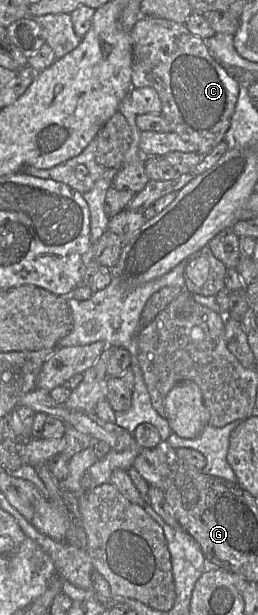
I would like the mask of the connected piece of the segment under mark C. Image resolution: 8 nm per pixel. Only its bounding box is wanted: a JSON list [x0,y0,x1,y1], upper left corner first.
[129,17,240,156]

